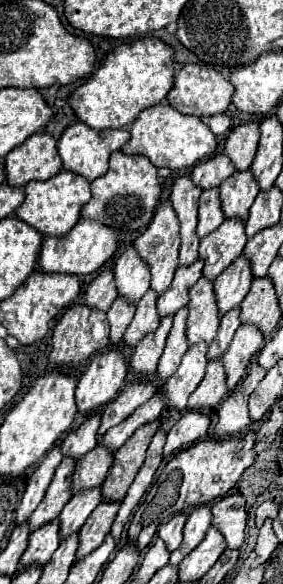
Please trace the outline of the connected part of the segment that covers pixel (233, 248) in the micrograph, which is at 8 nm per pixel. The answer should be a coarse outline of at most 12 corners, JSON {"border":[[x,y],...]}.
{"border":[[245,222],[201,240],[203,274],[215,280],[247,244]]}

